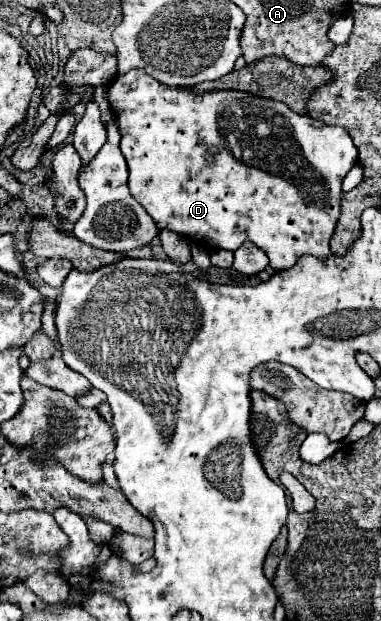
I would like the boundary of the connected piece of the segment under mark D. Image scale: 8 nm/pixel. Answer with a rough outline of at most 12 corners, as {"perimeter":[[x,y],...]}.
{"perimeter":[[109,82],[157,228],[329,256],[357,148],[283,102]]}

